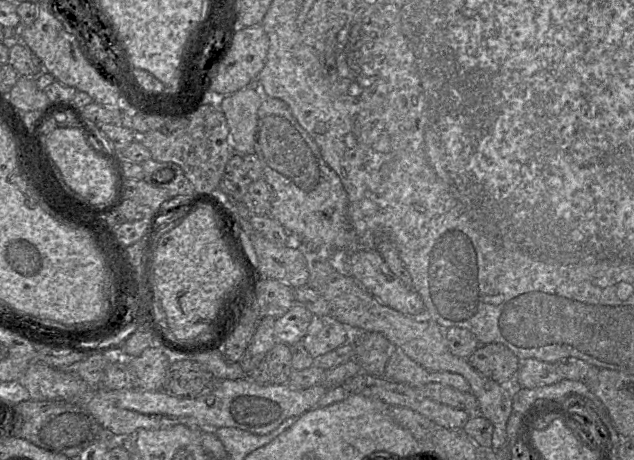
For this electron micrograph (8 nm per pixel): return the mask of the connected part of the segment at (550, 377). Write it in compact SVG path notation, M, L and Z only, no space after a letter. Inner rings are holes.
M527 359L521 361L515 376L516 383L525 389L532 389L552 385L563 380L563 374L556 364Z

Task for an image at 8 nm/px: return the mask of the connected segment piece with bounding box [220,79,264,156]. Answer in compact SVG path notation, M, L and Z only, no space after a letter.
M256 79L250 86L225 96L220 103L220 109L229 127L231 146L237 154L255 154L257 112L263 96Z

